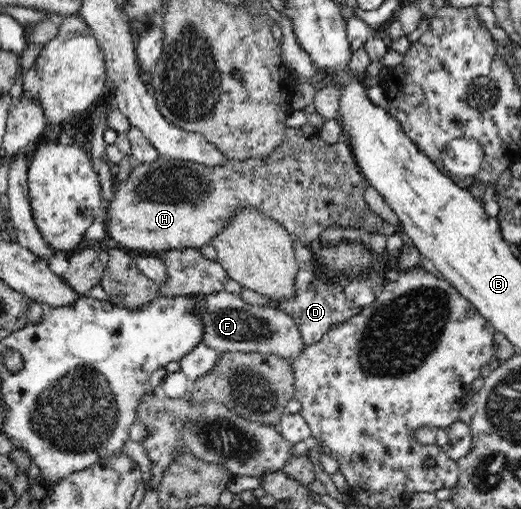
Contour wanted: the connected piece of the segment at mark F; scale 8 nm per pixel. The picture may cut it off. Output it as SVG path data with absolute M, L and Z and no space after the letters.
M227 291L206 295L197 293L197 295L203 297L203 303L207 306L207 310L204 311L202 315L206 334L206 336L203 336L203 338L205 338L203 342L207 346L213 348L213 350L218 350L218 352L221 353L227 351L257 352L261 354L273 353L273 355L279 355L283 357L283 359L293 362L306 347L306 344L303 344L301 340L297 325L293 322L293 319L275 305L269 307L255 307L241 300L239 295Z

